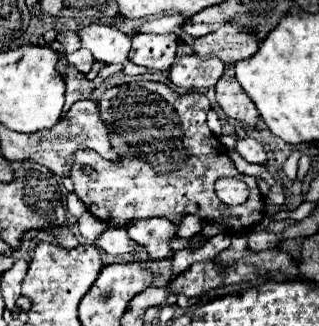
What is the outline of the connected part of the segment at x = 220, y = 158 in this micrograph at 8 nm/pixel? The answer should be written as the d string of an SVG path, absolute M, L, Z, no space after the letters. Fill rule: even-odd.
M132 81L122 87L110 87L102 93L102 99L98 101L100 117L106 121L108 137L112 149L122 155L120 161L110 161L100 157L98 153L92 153L92 149L78 149L74 153L74 165L70 171L70 177L74 181L74 193L80 197L82 203L86 203L86 209L106 221L108 225L122 227L132 219L140 217L166 217L174 223L180 223L180 217L186 213L194 213L206 221L220 223L228 229L228 233L250 233L252 225L256 225L264 217L264 199L262 193L258 193L256 177L242 175L230 161L230 155L226 147L218 141L216 135L206 125L206 113L210 109L210 101L204 93L178 93L172 91L166 83L154 83L154 81ZM82 165L90 165L98 171L98 181L90 181L80 169ZM220 177L236 177L242 179L248 185L248 199L244 205L226 205L216 197L214 183Z

